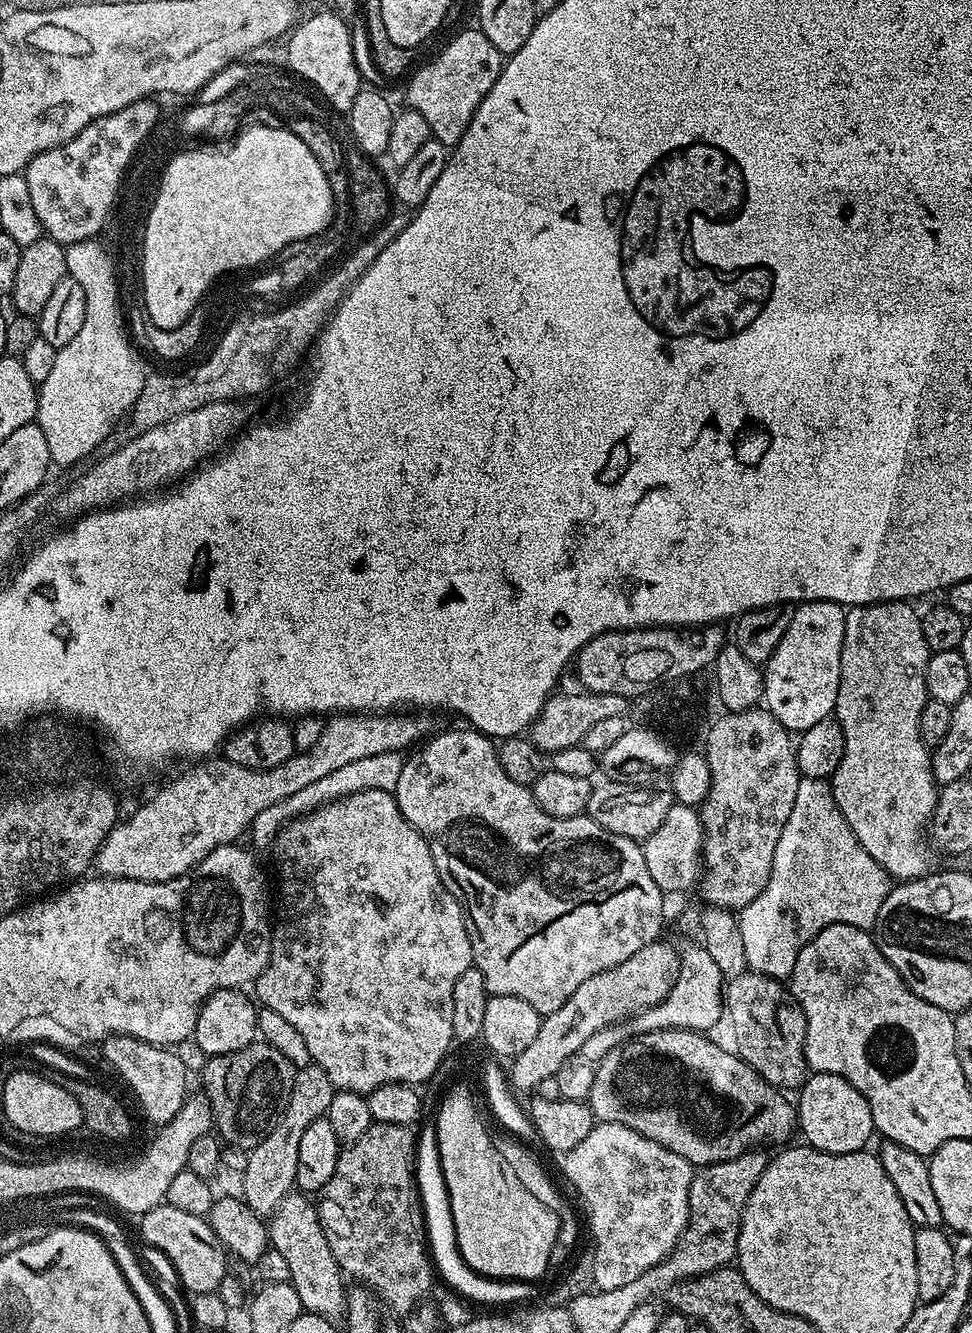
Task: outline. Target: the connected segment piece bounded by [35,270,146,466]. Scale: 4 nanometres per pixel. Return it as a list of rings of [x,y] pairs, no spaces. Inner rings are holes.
[[[100,270],[100,274],[75,272],[72,277],[86,294],[86,322],[82,322],[82,330],[78,330],[72,341],[56,349],[54,370],[50,370],[46,382],[39,384],[36,398],[35,423],[40,425],[42,434],[46,434],[46,446],[50,446],[50,458],[56,466],[89,459],[87,456],[111,434],[112,427],[131,413],[134,402],[138,402],[138,394],[142,394],[146,375],[139,354],[128,345],[128,336],[124,333],[124,312],[120,309],[122,290],[113,288],[110,270]]]

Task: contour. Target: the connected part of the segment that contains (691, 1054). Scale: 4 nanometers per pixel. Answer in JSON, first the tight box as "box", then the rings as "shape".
{"box":[586,1028,798,1166],"shape":[[[662,1028],[658,1029],[656,1032],[642,1034],[641,1036],[635,1037],[632,1040],[626,1041],[622,1045],[618,1045],[616,1049],[610,1050],[609,1053],[606,1054],[606,1056],[602,1058],[599,1063],[597,1063],[596,1073],[594,1074],[594,1084],[592,1085],[592,1087],[590,1087],[590,1092],[586,1099],[588,1107],[592,1109],[593,1117],[595,1117],[595,1119],[601,1124],[617,1124],[618,1126],[630,1126],[630,1130],[638,1130],[638,1134],[642,1134],[643,1136],[645,1136],[646,1138],[650,1138],[651,1140],[658,1141],[658,1143],[660,1143],[662,1146],[666,1146],[666,1150],[674,1150],[674,1154],[678,1154],[682,1158],[686,1158],[693,1166],[703,1166],[706,1164],[717,1164],[718,1162],[726,1162],[730,1158],[738,1158],[740,1155],[743,1154],[743,1152],[751,1152],[753,1150],[759,1149],[761,1146],[768,1146],[764,1144],[781,1143],[780,1145],[783,1145],[785,1142],[788,1142],[783,1142],[783,1140],[790,1139],[792,1136],[792,1132],[794,1136],[794,1133],[797,1131],[798,1128],[797,1105],[793,1103],[793,1101],[791,1104],[791,1102],[788,1101],[786,1097],[784,1097],[787,1095],[785,1095],[785,1093],[781,1091],[781,1089],[776,1088],[773,1084],[768,1084],[767,1082],[765,1082],[764,1079],[760,1077],[760,1075],[756,1073],[755,1070],[753,1070],[753,1068],[751,1068],[751,1066],[749,1066],[748,1063],[739,1056],[739,1054],[733,1051],[731,1047],[728,1047],[729,1049],[723,1048],[722,1045],[715,1044],[714,1041],[707,1040],[707,1038],[709,1037],[703,1032],[688,1031],[686,1029],[680,1028]]]}

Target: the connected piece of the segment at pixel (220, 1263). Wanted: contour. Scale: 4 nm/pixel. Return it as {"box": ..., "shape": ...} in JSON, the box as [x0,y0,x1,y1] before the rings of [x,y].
{"box":[139,1203,230,1293],"shape":[[[163,1203],[146,1210],[139,1220],[141,1241],[145,1245],[156,1247],[170,1258],[185,1293],[216,1292],[219,1289],[222,1278],[229,1275],[230,1256],[205,1217],[188,1214],[176,1206]]]}

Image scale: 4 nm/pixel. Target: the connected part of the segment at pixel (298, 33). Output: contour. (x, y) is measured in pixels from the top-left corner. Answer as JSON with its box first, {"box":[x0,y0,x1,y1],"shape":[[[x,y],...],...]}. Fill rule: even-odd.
{"box":[287,10,362,114],"shape":[[[331,10],[316,12],[303,20],[304,17],[287,37],[288,64],[293,69],[288,68],[301,81],[311,84],[320,95],[326,97],[337,112],[347,114],[362,87],[356,52],[352,49],[352,32],[348,29],[349,21]]]}

